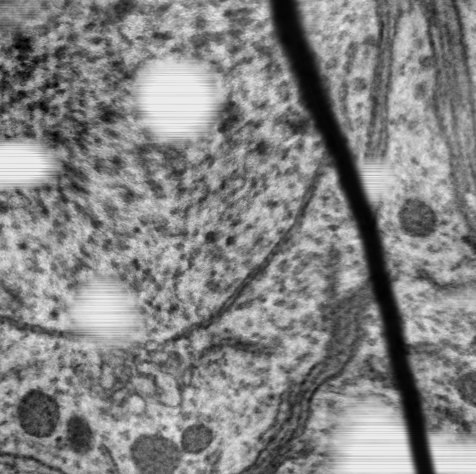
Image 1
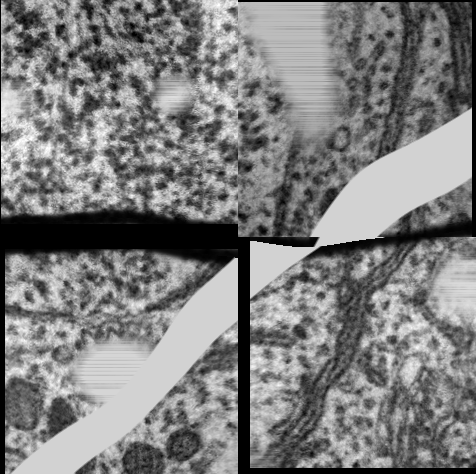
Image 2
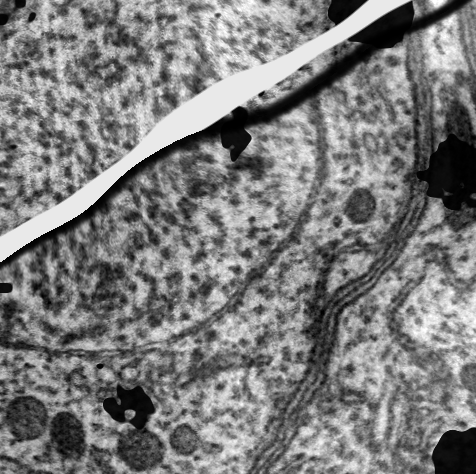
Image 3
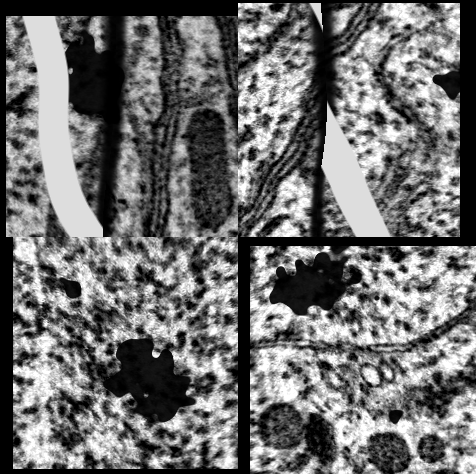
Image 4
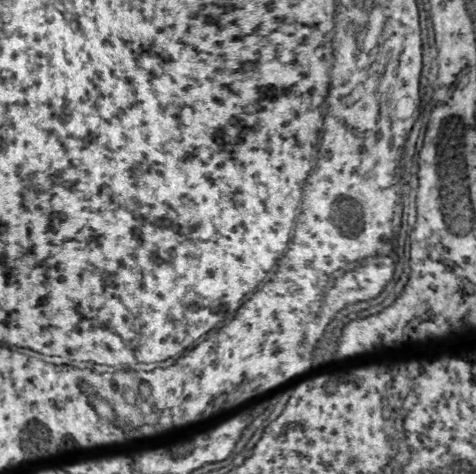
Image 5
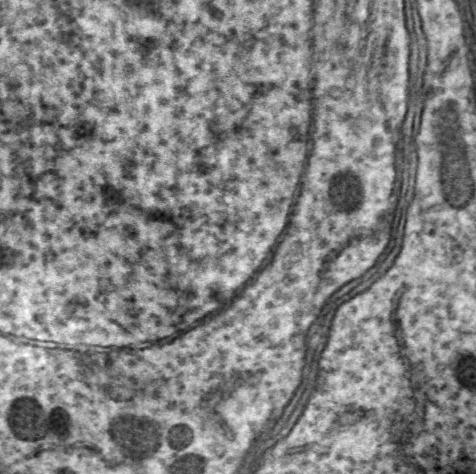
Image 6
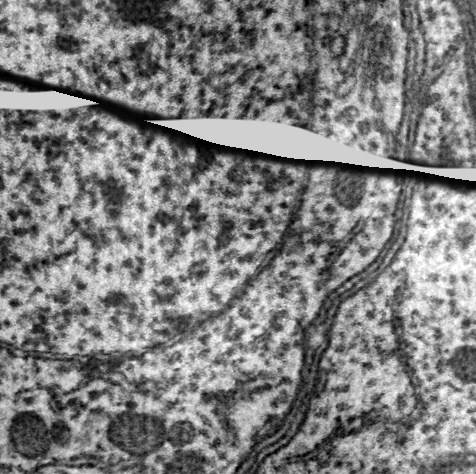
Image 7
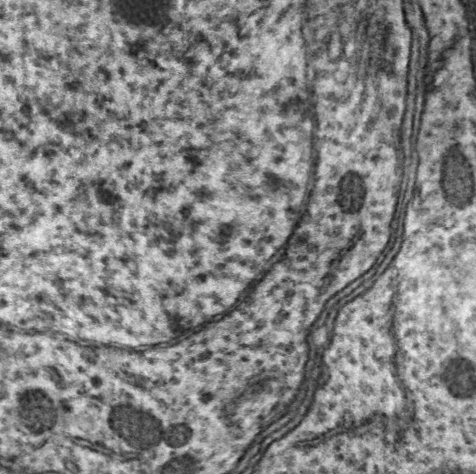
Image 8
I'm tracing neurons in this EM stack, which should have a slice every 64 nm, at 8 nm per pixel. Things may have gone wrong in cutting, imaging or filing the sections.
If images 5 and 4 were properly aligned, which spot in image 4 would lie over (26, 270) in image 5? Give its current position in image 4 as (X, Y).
(261, 270)

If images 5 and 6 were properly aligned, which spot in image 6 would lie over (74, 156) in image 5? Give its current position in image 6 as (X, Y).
(67, 146)

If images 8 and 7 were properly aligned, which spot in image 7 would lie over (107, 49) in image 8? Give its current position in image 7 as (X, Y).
(108, 57)

